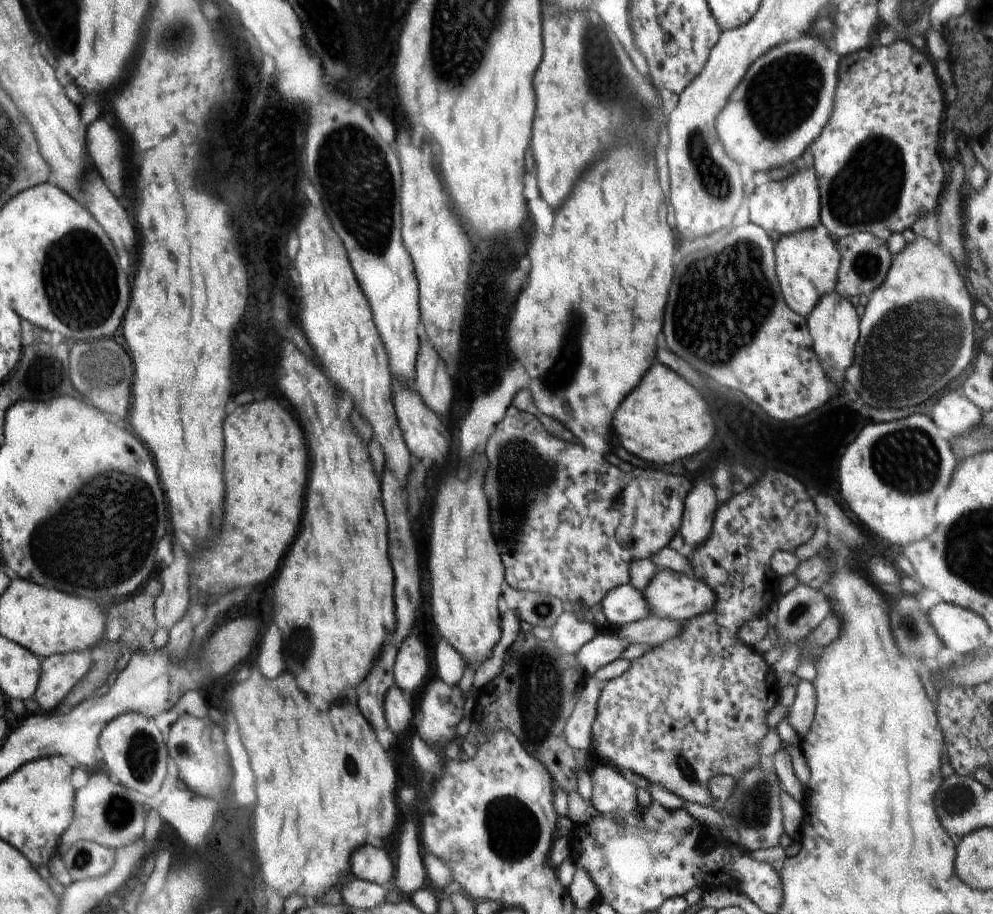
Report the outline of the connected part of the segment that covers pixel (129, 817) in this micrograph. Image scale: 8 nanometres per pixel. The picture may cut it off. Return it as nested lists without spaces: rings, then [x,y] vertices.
[[[102,772],[92,774],[86,786],[77,790],[77,812],[72,827],[61,836],[61,853],[65,853],[76,841],[92,840],[106,844],[108,848],[130,846],[144,834],[144,814],[152,808],[152,800],[145,794],[130,790]]]

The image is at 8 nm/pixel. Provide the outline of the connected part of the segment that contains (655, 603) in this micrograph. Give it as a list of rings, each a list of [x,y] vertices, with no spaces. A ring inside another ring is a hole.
[[[666,569],[654,573],[654,578],[650,579],[649,585],[640,592],[650,615],[671,621],[683,621],[698,616],[711,609],[715,603],[712,589],[698,579]]]

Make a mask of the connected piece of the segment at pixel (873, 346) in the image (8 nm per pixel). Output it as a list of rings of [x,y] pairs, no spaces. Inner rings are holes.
[[[917,237],[892,259],[886,278],[869,296],[859,319],[859,335],[845,380],[872,408],[906,408],[926,402],[950,384],[974,358],[974,305],[949,253],[926,237]]]

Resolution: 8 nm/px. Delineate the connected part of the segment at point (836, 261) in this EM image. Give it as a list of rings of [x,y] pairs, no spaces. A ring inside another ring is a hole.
[[[818,223],[811,229],[776,237],[774,252],[775,269],[783,299],[794,312],[806,318],[826,293],[835,290],[837,270],[841,261],[835,239],[822,223]]]

